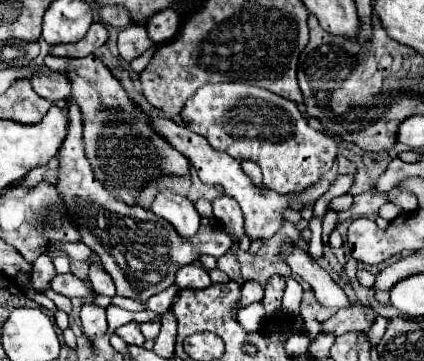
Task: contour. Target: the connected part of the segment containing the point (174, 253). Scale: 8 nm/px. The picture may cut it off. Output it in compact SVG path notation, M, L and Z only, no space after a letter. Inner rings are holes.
M69 99L67 103L69 115L69 135L59 149L59 177L53 187L59 191L65 209L73 215L73 223L79 231L81 241L99 255L105 271L113 277L119 295L127 295L131 299L147 301L151 295L165 291L173 285L175 271L183 265L193 263L199 253L207 253L213 257L221 257L233 245L227 233L219 231L219 227L203 225L201 227L201 245L199 241L185 241L179 239L175 229L165 221L159 219L153 211L147 211L139 205L129 207L117 201L109 191L95 181L93 171L87 163L83 141L81 141L81 113L77 99Z

